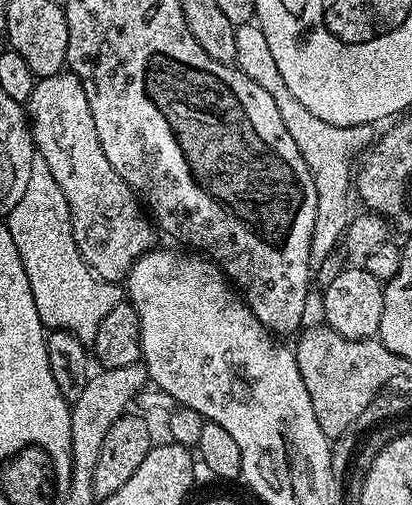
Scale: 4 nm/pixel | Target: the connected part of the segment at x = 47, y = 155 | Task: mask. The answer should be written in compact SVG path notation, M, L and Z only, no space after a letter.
M70 71L39 78L26 103L26 116L30 122L35 152L46 159L46 164L54 175L54 182L58 183L69 204L74 242L77 243L82 259L101 280L123 282L131 271L132 264L153 248L154 225L146 213L144 218L137 194L121 179L118 171L110 167L110 159L106 159L106 151L102 151L102 143L98 143L98 131L94 131L94 115L90 115L90 103L86 103L86 93L81 81Z

